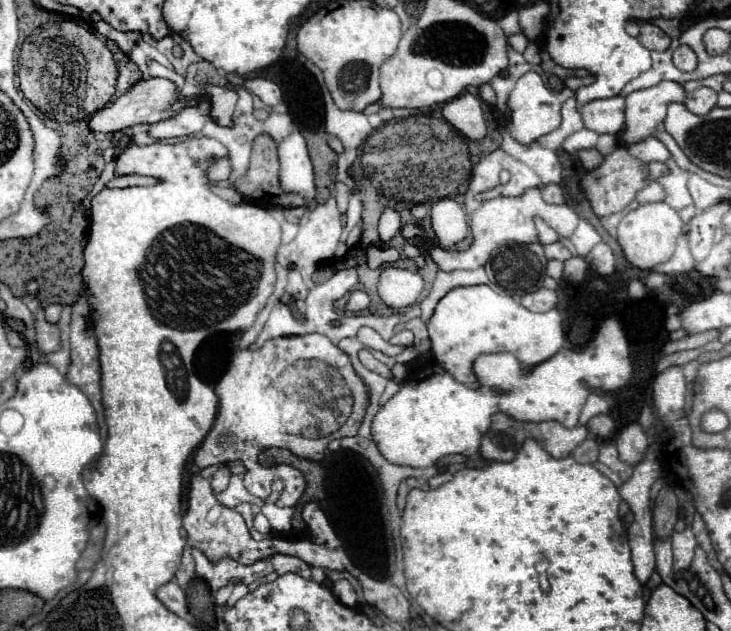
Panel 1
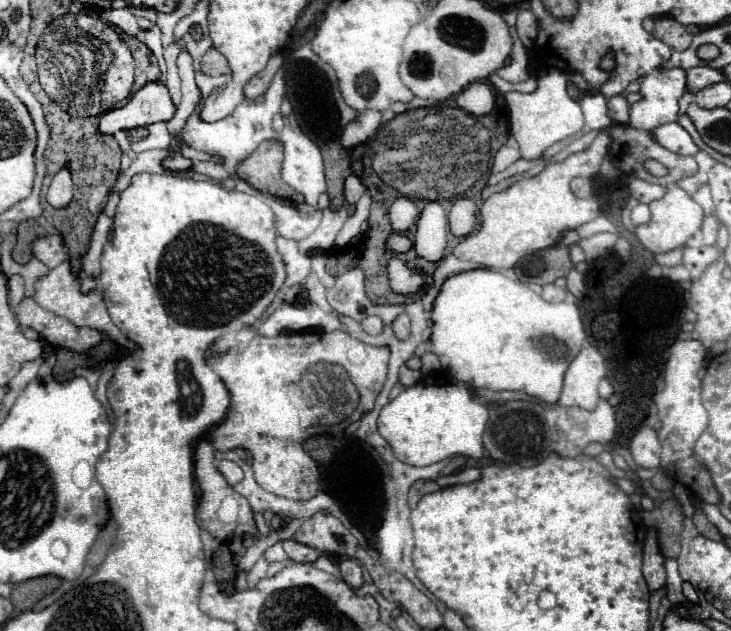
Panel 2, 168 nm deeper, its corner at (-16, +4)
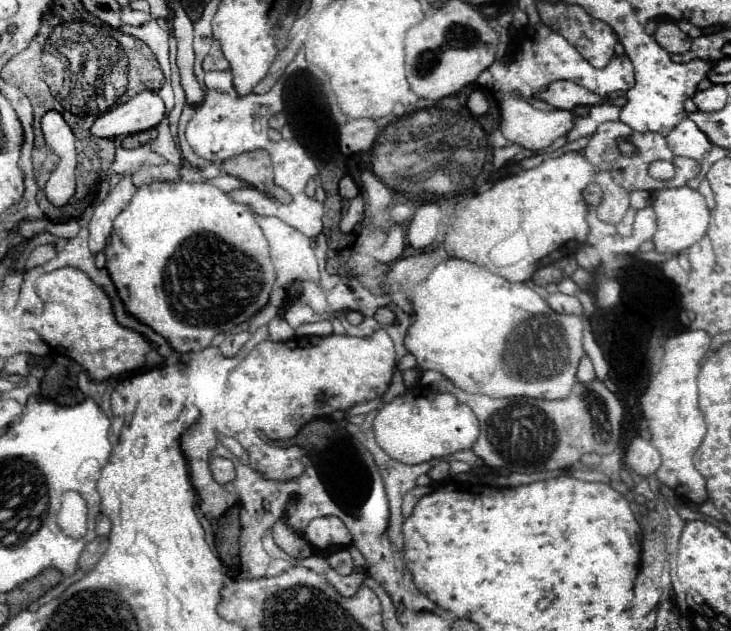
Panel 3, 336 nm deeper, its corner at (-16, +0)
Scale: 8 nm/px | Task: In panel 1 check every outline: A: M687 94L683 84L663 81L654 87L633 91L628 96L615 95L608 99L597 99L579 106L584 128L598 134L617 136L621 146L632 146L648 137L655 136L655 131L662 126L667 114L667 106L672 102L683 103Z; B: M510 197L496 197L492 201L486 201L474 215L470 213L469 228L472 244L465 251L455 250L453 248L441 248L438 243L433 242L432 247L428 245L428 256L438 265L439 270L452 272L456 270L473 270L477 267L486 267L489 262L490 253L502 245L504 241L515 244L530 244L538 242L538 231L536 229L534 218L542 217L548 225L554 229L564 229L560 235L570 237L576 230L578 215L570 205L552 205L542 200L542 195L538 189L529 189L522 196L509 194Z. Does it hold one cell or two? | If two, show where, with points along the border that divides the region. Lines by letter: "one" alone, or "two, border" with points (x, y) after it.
A: two, border (625, 96), (624, 122), (617, 135)
B: one

